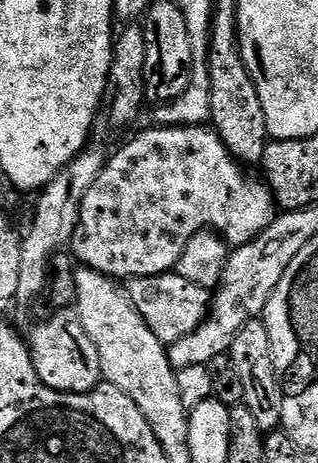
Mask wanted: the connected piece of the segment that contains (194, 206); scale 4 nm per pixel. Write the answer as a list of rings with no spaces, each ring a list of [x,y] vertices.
[[[164,125],[146,129],[143,133],[138,133],[118,154],[111,156],[96,183],[88,187],[88,195],[84,195],[84,203],[80,207],[78,222],[74,228],[74,233],[70,240],[70,251],[75,262],[81,263],[89,269],[95,269],[98,273],[105,273],[106,276],[115,279],[129,279],[131,277],[147,277],[148,275],[160,275],[161,273],[171,272],[177,266],[178,259],[188,239],[196,233],[213,231],[226,242],[227,246],[237,247],[246,245],[255,237],[258,237],[270,225],[276,216],[276,202],[274,194],[270,192],[270,186],[265,180],[249,177],[247,170],[239,162],[235,161],[234,156],[224,147],[220,135],[214,132],[213,128],[206,125]]]

